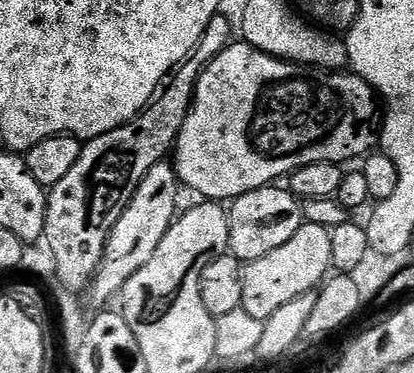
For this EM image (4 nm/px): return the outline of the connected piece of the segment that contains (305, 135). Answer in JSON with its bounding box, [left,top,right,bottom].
[172,43,380,203]

